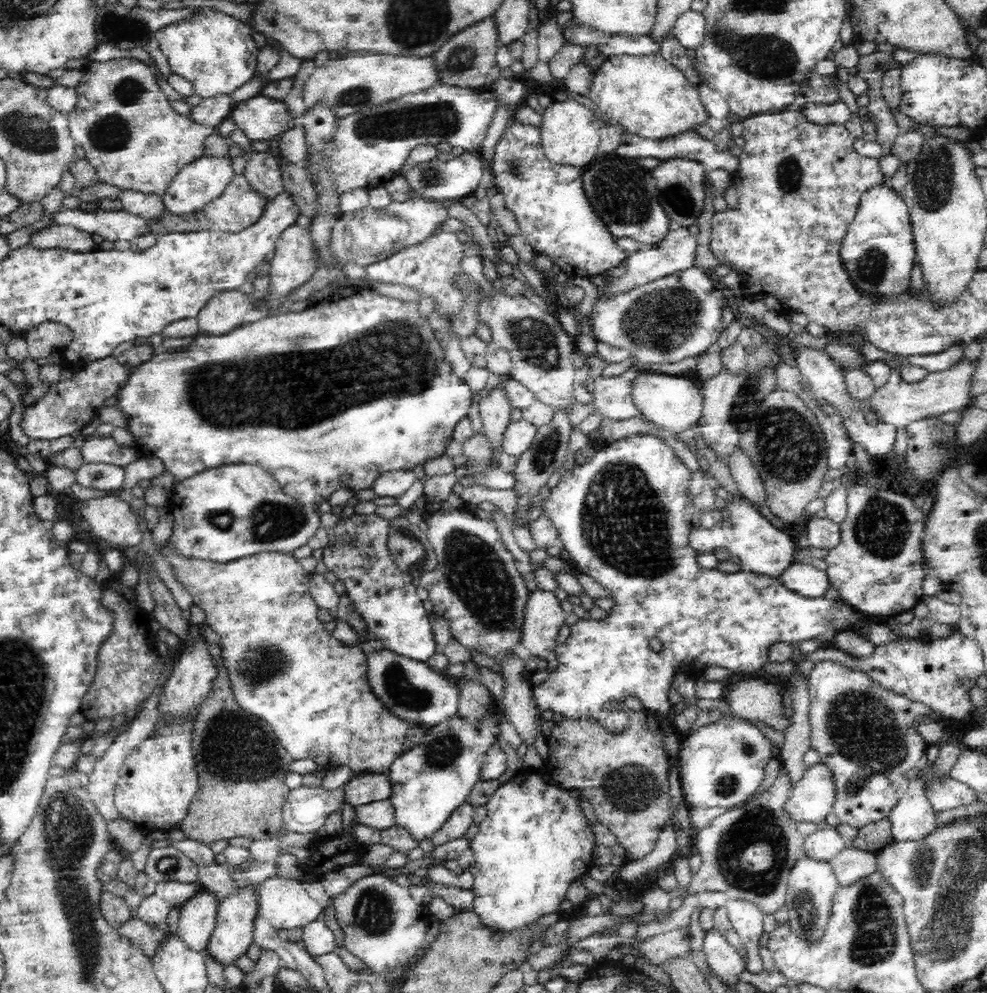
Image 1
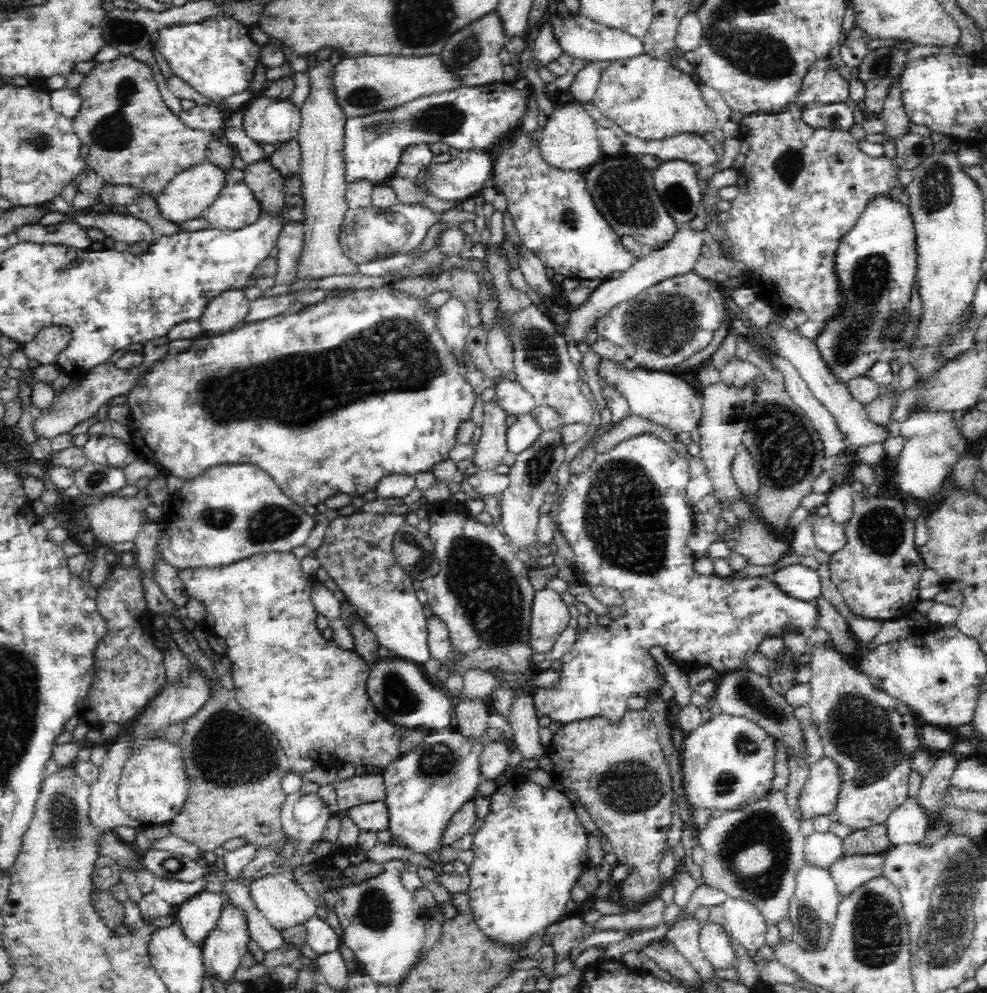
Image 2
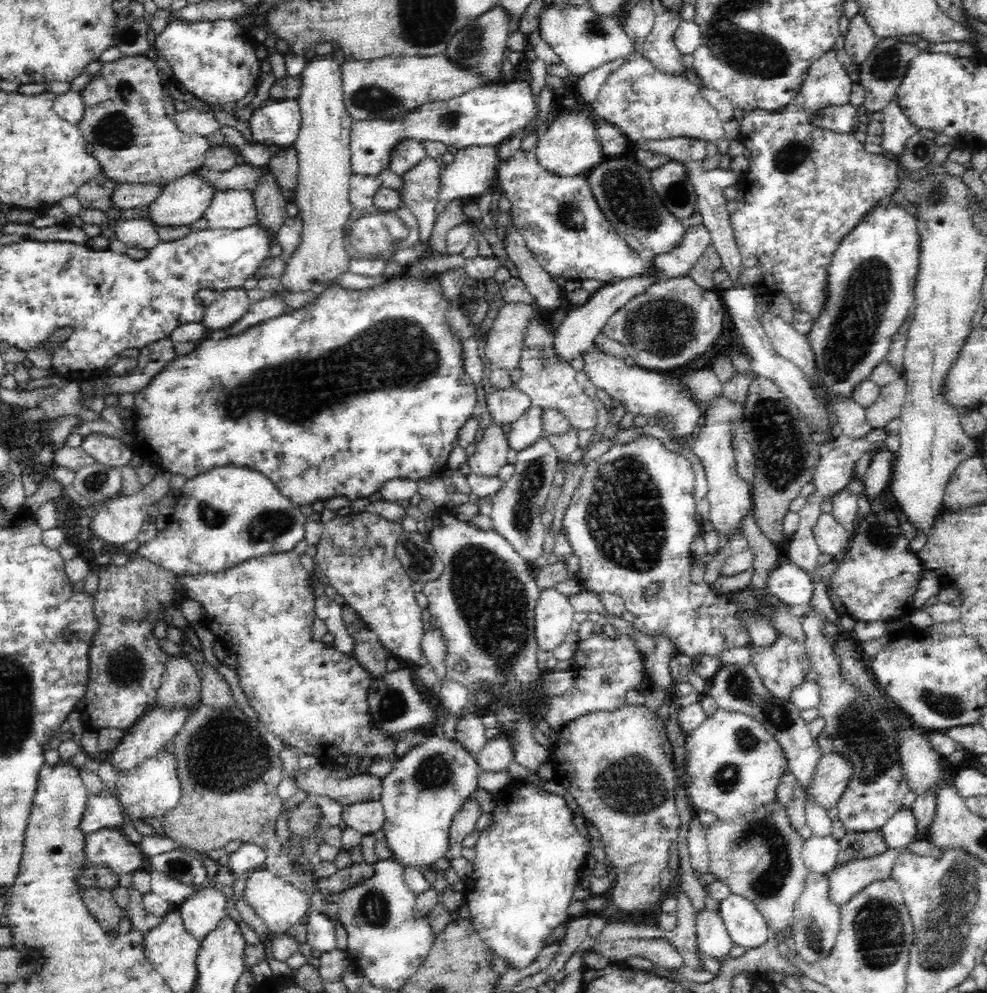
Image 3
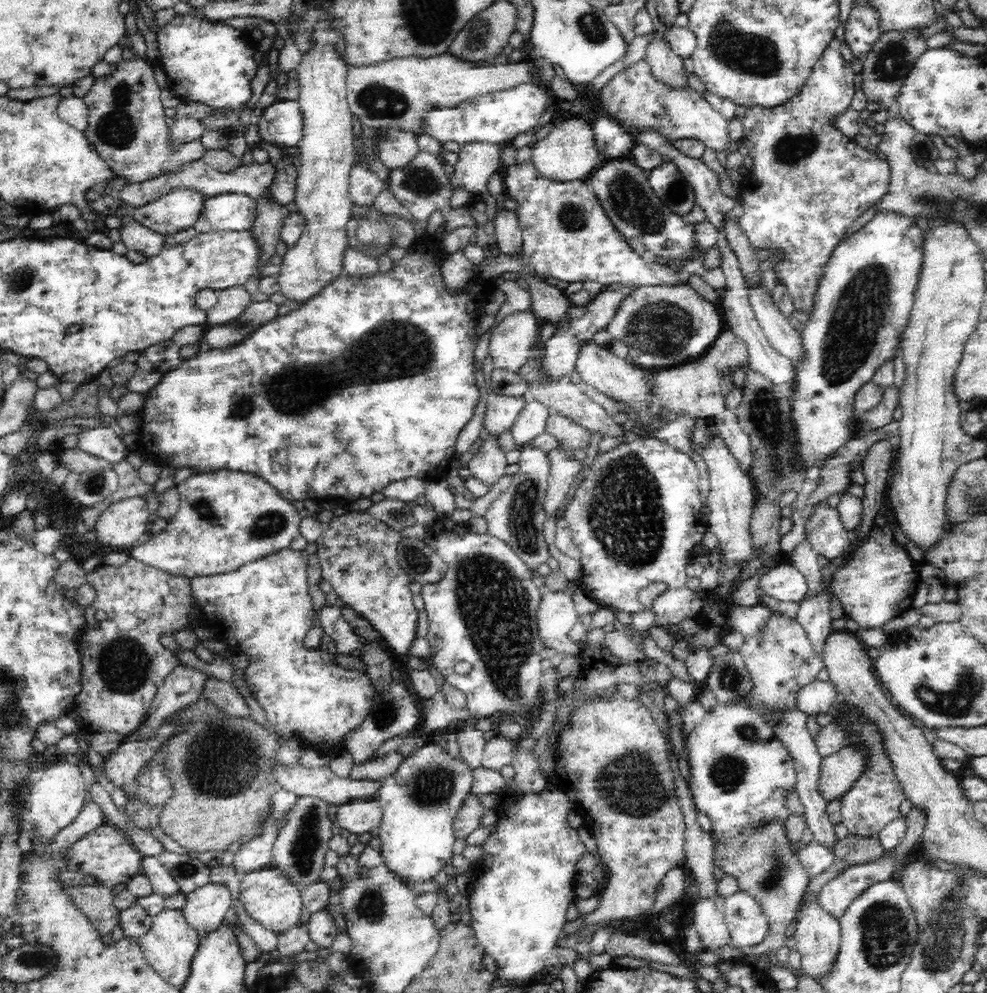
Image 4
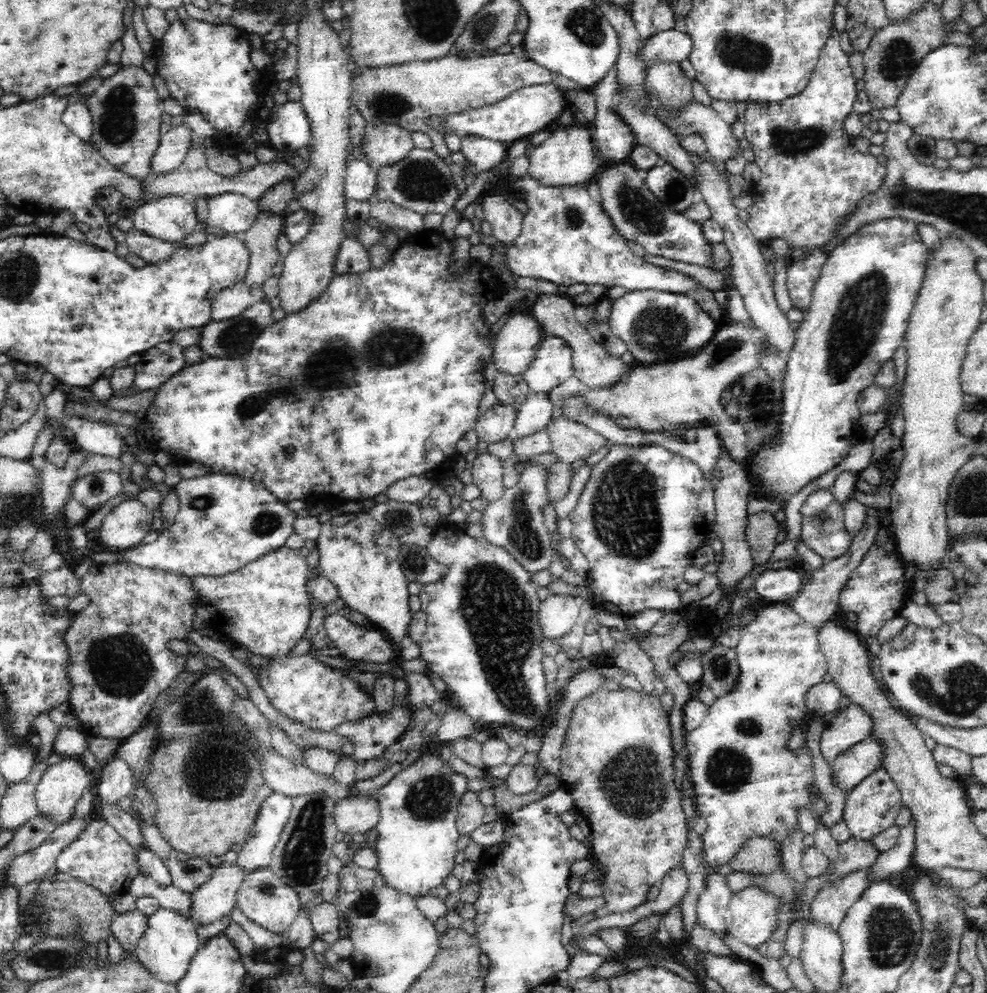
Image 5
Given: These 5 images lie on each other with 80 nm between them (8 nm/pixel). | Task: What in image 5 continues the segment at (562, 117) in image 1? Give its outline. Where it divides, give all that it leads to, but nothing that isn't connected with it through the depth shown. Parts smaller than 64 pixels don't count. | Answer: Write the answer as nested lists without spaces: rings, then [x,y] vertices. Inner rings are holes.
[[[582,119],[570,126],[563,126],[551,132],[543,143],[534,146],[529,156],[529,174],[538,182],[549,186],[574,186],[575,183],[592,184],[594,176],[603,164],[596,159],[596,149],[593,143],[590,127]]]

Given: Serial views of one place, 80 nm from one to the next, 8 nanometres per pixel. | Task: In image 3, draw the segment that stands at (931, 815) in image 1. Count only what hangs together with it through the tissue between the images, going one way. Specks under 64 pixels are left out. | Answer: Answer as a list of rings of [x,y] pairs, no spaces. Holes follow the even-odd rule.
[[[902,807],[898,811],[881,829],[888,849],[900,849],[920,838],[916,831],[916,819],[912,809]]]

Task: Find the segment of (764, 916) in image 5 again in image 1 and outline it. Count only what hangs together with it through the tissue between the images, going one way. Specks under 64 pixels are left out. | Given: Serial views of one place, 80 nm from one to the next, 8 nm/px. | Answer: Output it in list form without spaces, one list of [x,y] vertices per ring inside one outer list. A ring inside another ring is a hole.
[[[728,899],[725,905],[734,930],[740,934],[746,946],[749,958],[746,973],[756,975],[763,970],[758,948],[763,944],[765,914],[754,903],[748,901]]]

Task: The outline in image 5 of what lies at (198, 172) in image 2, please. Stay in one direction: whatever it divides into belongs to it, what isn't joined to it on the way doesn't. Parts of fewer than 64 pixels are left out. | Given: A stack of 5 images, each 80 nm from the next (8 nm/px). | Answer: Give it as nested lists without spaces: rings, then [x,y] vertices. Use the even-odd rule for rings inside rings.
[[[170,195],[145,202],[134,212],[132,228],[165,242],[180,243],[198,228],[195,199],[186,195],[184,197]]]

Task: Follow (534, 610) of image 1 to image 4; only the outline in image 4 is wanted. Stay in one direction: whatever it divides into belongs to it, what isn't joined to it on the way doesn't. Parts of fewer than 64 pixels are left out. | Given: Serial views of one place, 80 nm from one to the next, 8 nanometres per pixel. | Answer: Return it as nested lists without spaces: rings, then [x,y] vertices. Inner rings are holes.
[[[543,592],[537,610],[537,623],[542,644],[560,654],[577,657],[582,652],[568,637],[572,626],[578,622],[578,612],[572,595],[567,592]]]

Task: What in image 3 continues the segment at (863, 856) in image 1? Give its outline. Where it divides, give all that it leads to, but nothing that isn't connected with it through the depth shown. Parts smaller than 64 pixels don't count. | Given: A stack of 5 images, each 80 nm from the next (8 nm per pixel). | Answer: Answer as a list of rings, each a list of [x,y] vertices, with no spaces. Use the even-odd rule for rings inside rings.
[[[886,849],[882,854],[871,855],[870,858],[838,863],[828,875],[829,890],[837,907],[842,908],[843,903],[871,882],[890,878],[891,866],[897,854],[898,849]]]

